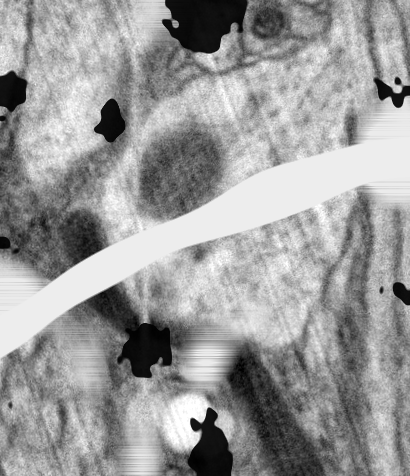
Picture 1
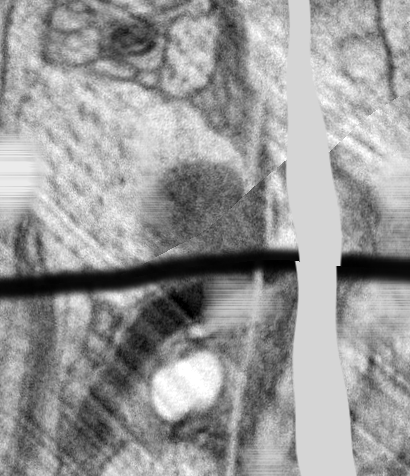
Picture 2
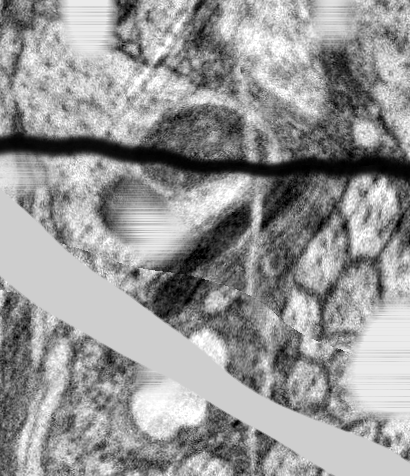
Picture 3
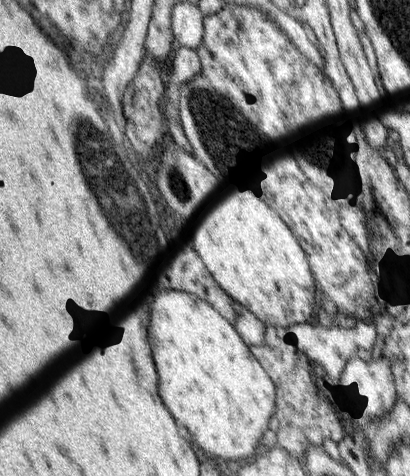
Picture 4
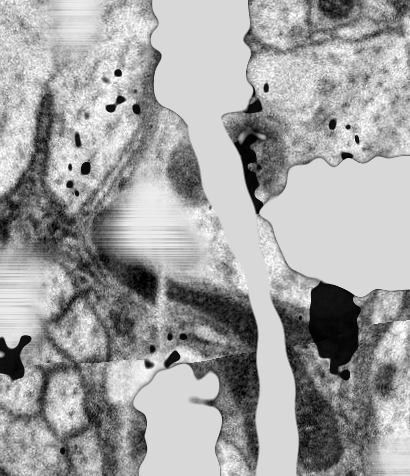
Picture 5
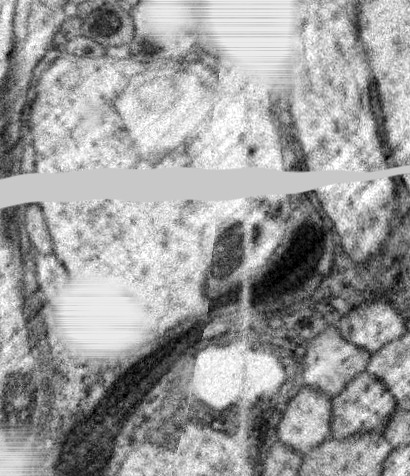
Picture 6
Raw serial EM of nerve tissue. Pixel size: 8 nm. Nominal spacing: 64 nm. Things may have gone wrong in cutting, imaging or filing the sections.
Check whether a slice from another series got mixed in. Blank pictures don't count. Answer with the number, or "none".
4

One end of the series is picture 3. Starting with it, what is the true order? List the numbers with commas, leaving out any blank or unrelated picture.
3, 2, 1, 5, 6

